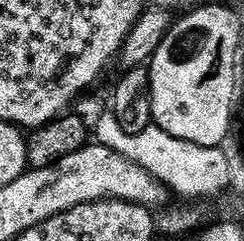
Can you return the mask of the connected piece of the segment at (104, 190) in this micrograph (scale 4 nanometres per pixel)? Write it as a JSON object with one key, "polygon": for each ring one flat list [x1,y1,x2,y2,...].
{"polygon":[[85,144,78,148,78,152,70,152,70,156,62,156,62,160,46,168,25,169,22,178,23,181,40,182,41,219,53,218,55,214,66,212,78,204,98,202,101,198,119,198,121,202,133,202,149,208,165,205,166,187,163,183,139,163,99,144]]}

